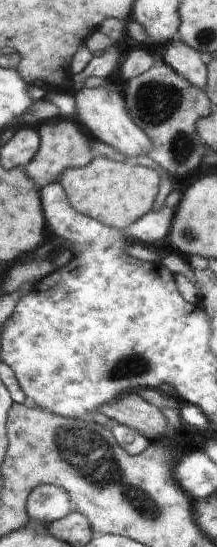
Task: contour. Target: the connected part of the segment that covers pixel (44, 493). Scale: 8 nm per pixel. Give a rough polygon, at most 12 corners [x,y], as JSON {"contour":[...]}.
{"contour":[[36,486],[26,519],[50,525],[74,508],[66,490]]}

